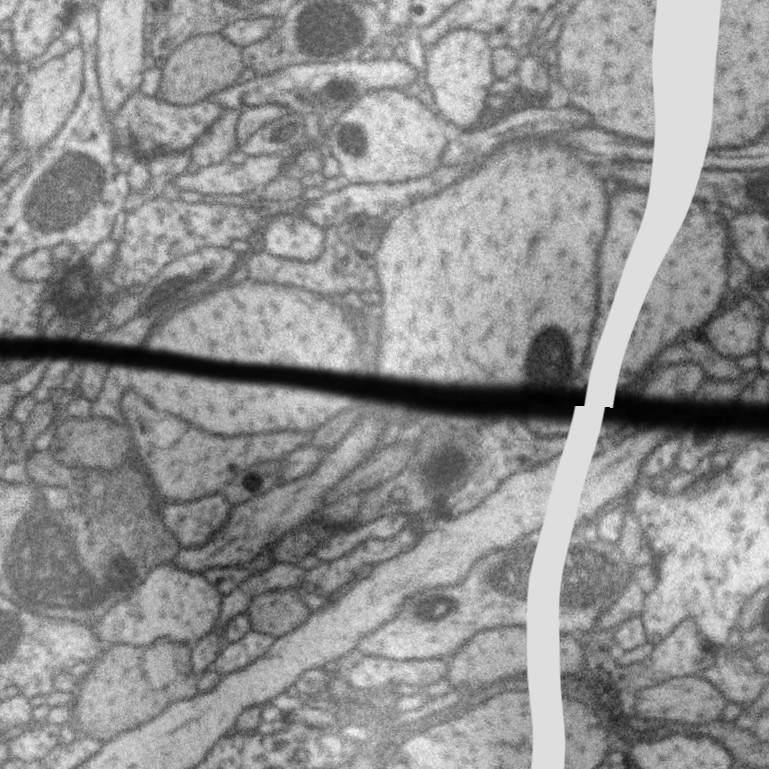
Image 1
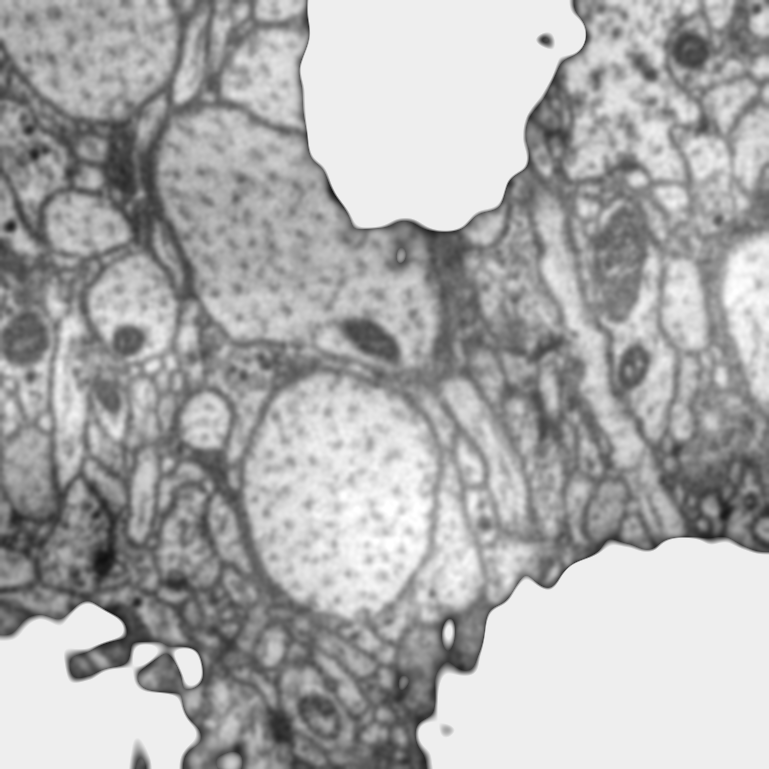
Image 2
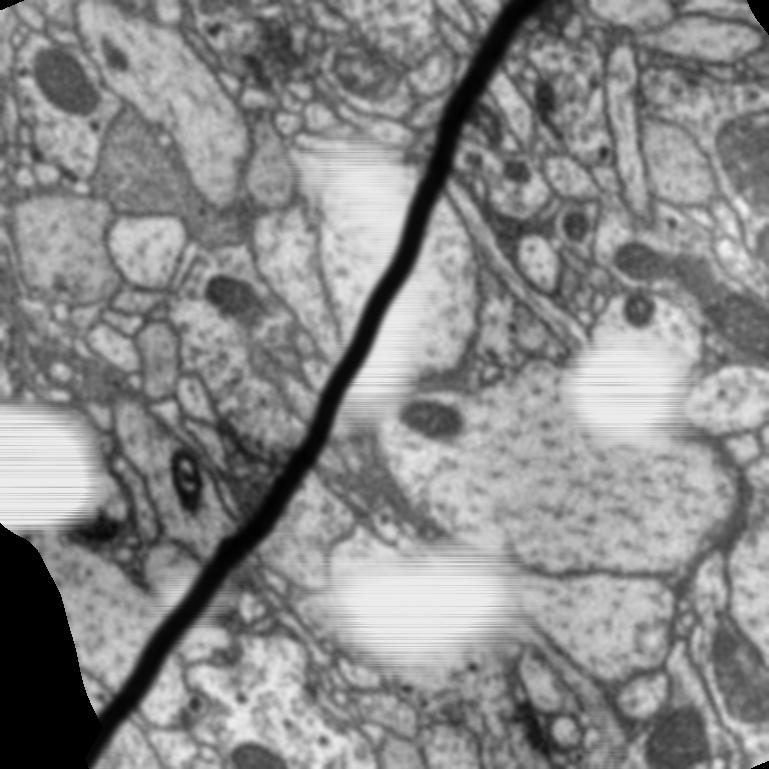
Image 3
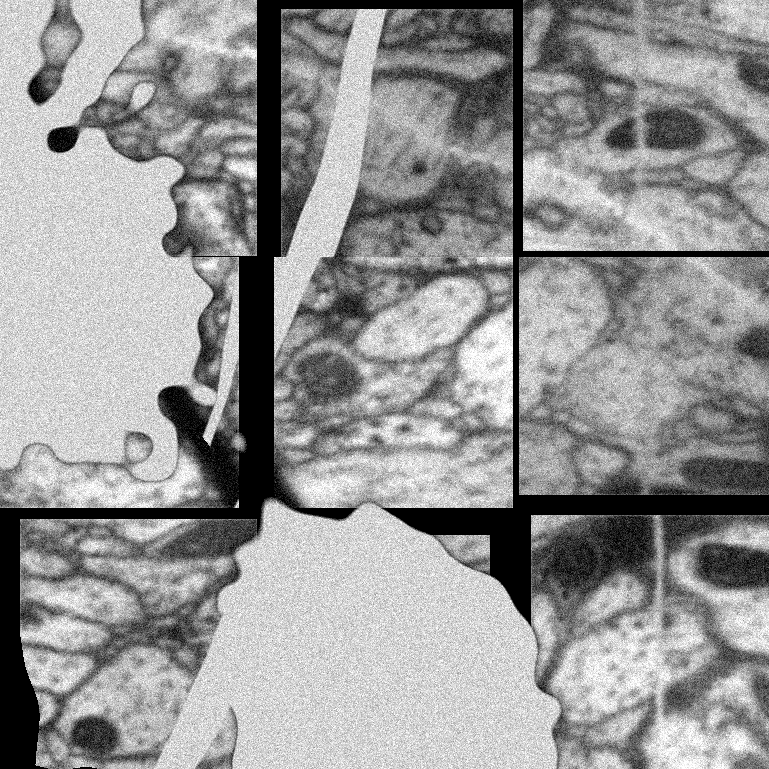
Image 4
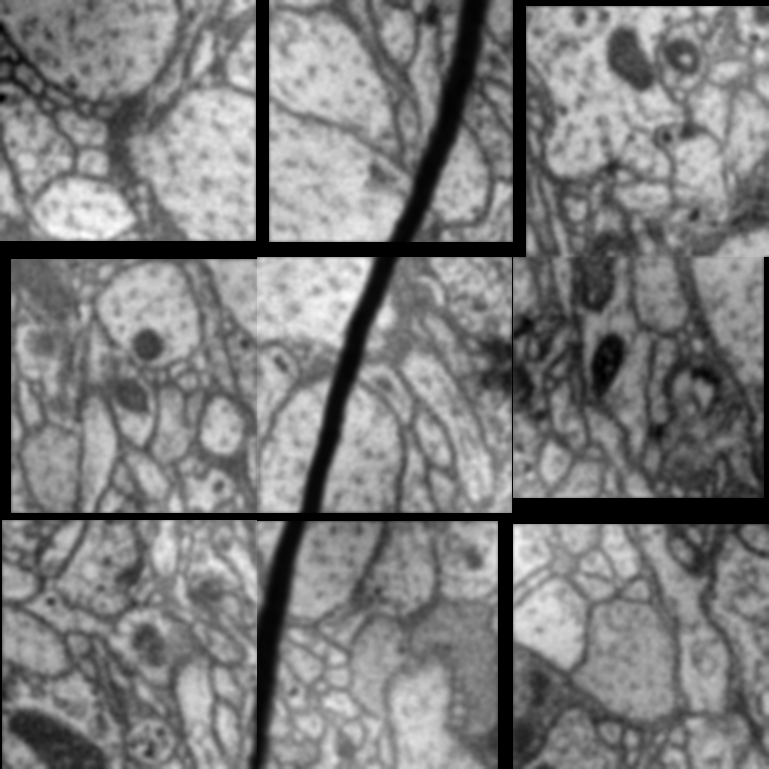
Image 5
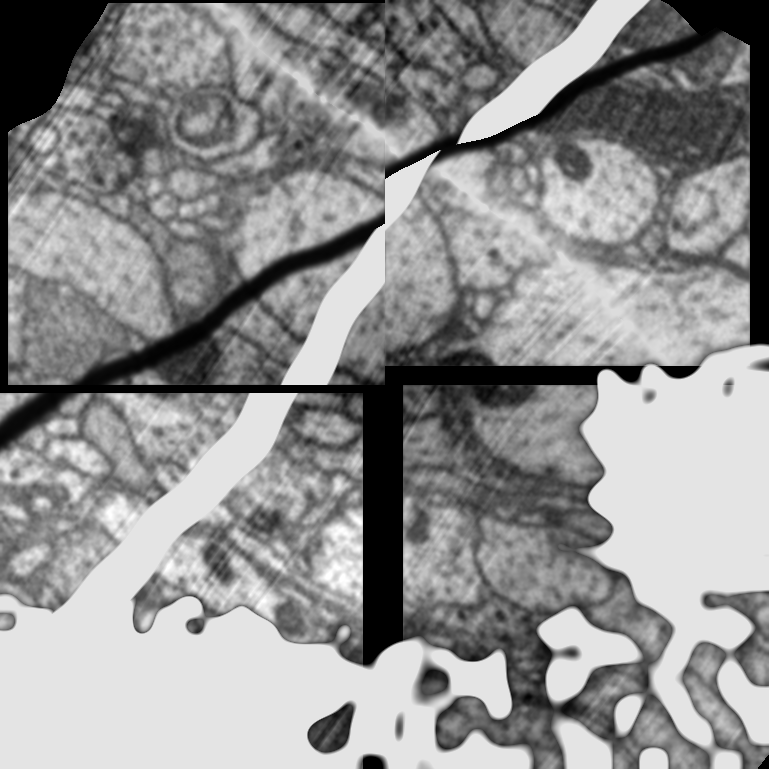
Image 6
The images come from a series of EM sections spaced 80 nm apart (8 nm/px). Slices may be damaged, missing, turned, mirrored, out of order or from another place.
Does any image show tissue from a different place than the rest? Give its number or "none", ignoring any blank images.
4

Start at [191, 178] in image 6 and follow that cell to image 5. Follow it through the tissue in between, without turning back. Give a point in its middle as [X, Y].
[309, 668]

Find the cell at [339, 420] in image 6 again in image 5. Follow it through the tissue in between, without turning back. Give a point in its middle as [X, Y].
[433, 439]

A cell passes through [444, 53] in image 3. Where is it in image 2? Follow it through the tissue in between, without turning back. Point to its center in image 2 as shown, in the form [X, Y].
[272, 648]

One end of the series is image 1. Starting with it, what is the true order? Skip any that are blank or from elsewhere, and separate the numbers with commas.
1, 2, 5, 3, 6

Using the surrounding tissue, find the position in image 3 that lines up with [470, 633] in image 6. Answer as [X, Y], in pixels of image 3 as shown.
[293, 608]

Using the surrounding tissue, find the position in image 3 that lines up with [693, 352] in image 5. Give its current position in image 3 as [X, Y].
[112, 539]

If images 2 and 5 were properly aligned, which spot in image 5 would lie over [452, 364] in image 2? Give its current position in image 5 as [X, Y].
[426, 357]

